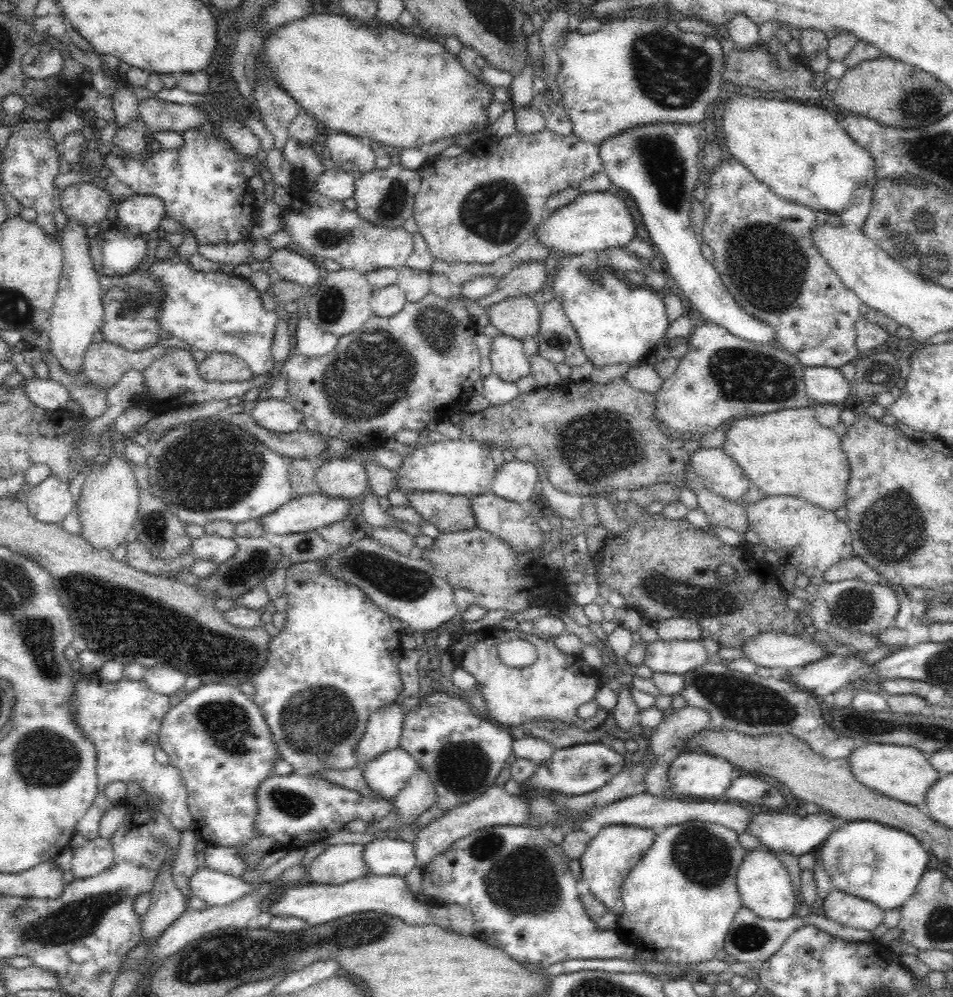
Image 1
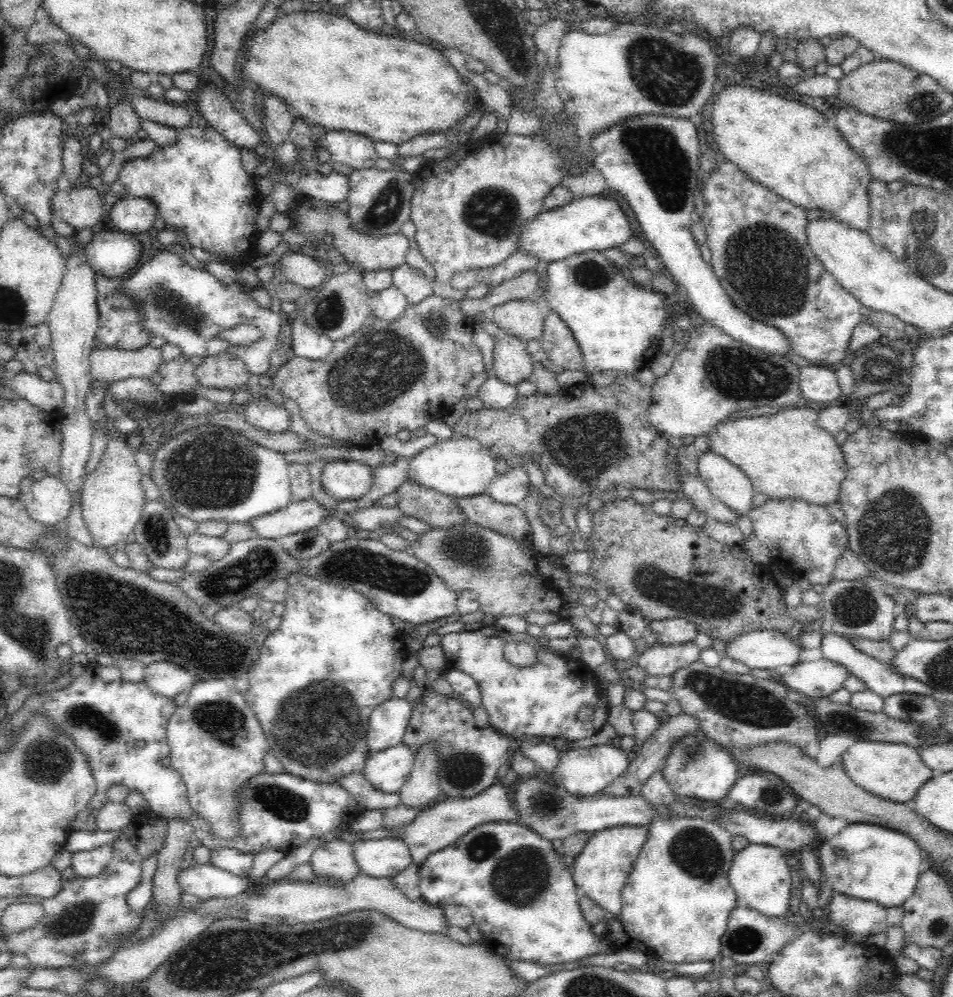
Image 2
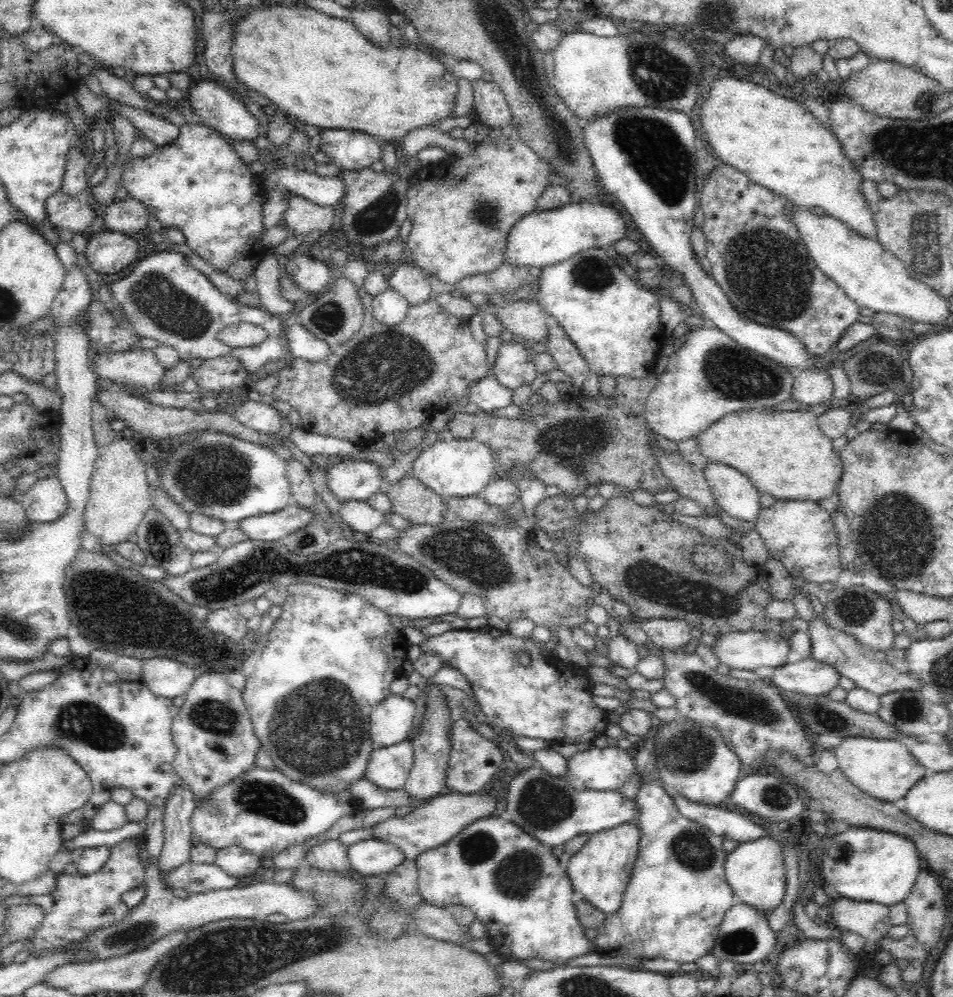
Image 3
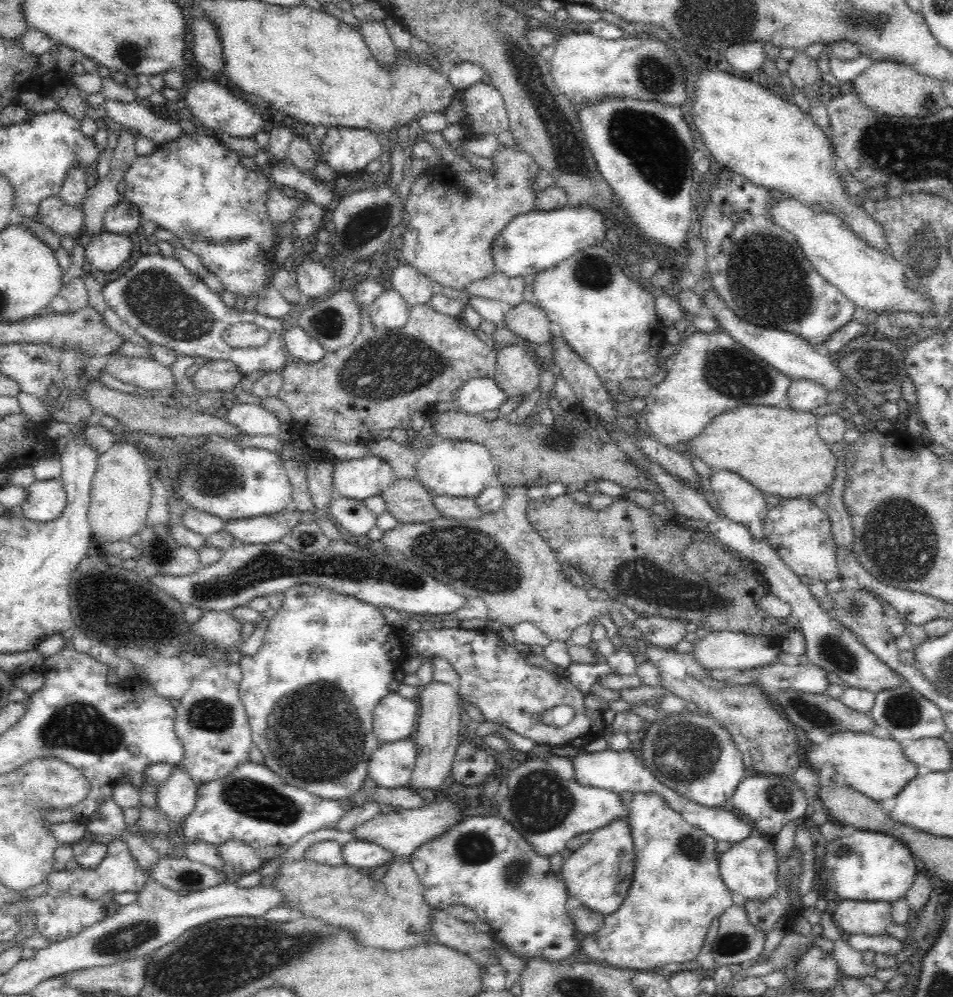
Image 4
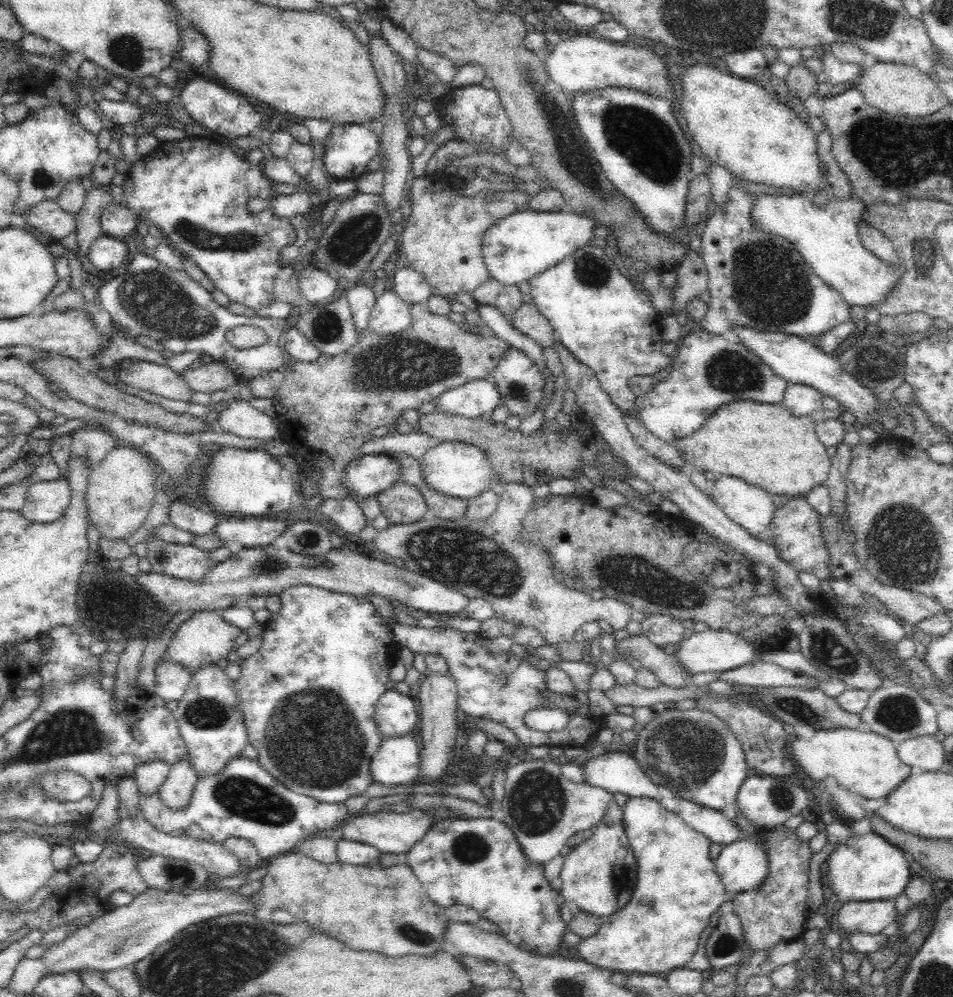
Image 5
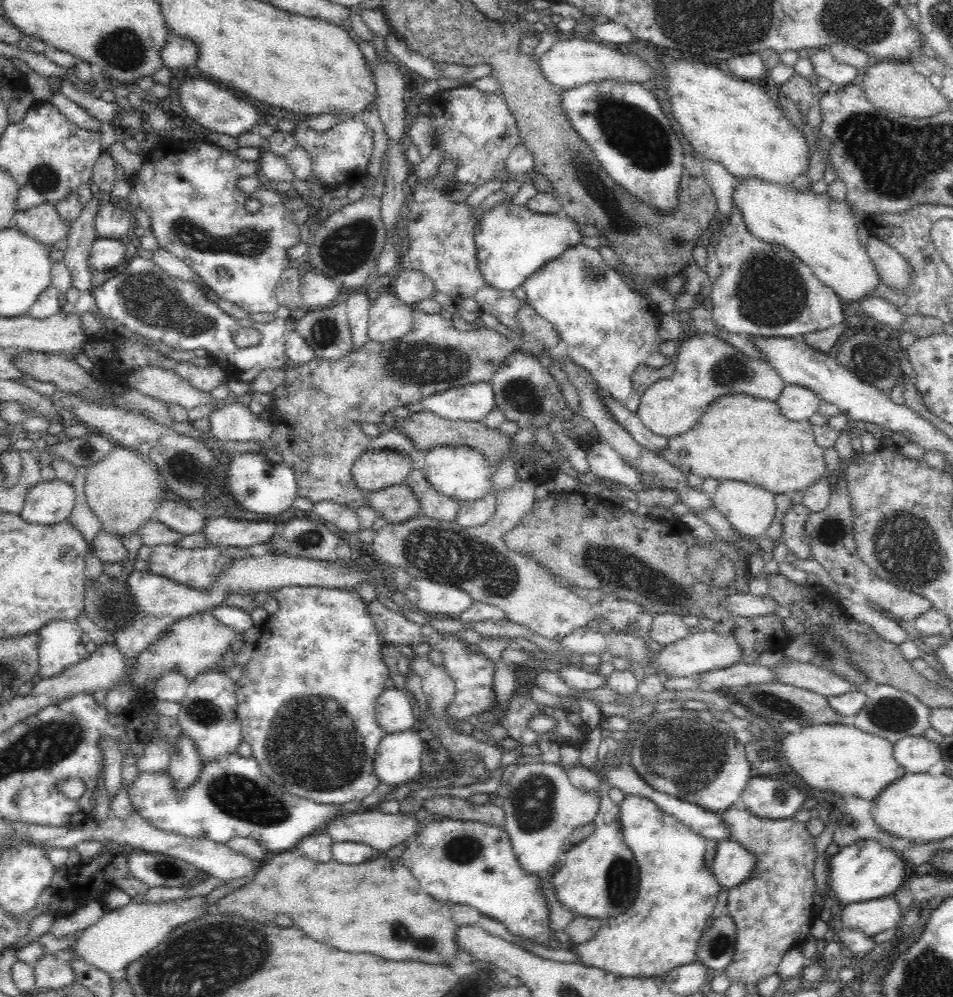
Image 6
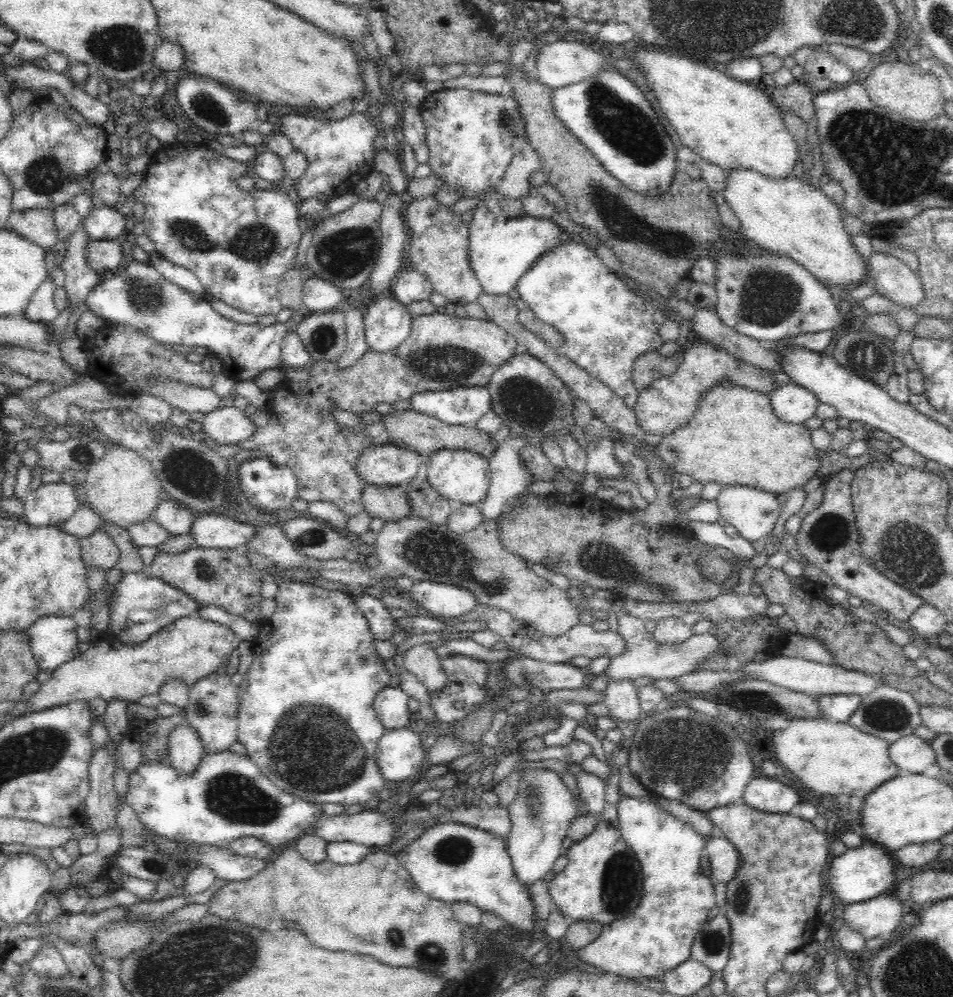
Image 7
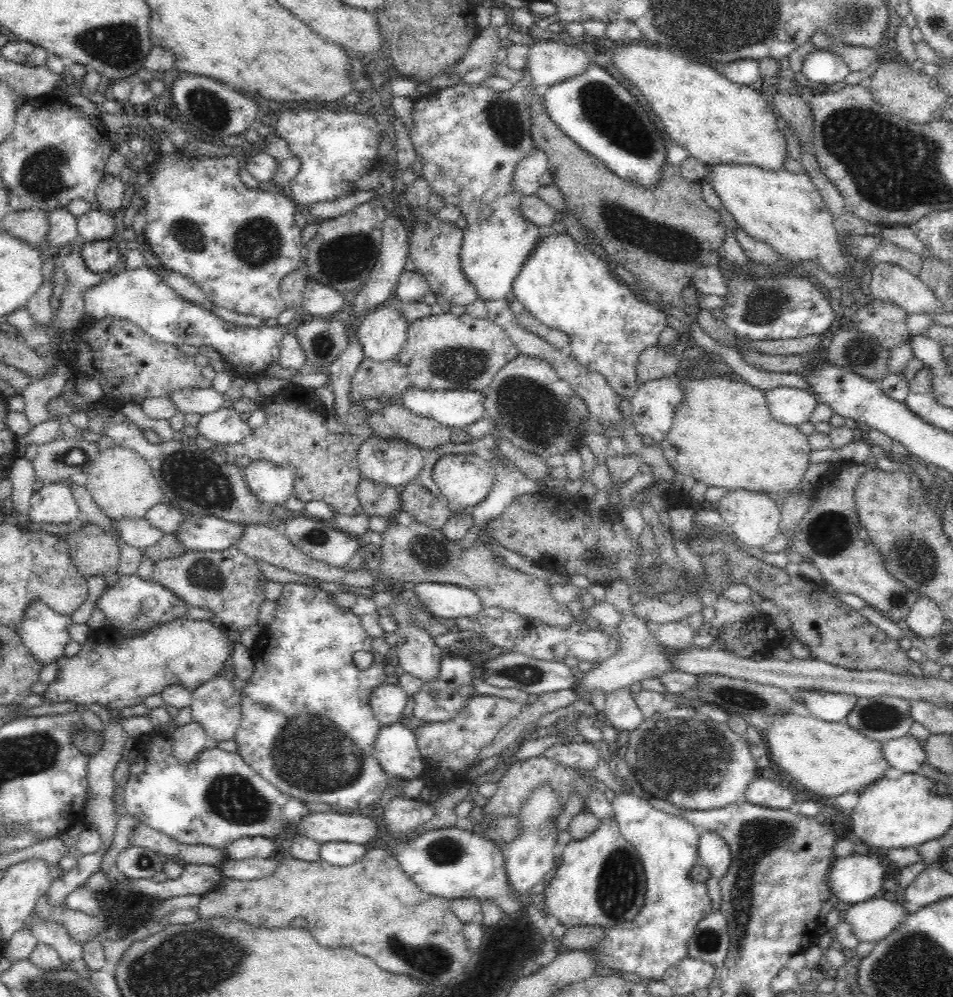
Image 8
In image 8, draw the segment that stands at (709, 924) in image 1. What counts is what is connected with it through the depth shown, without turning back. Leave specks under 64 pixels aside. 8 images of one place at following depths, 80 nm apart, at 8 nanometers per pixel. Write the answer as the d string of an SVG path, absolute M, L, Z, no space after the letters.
M625 787L622 792L616 793L611 803L622 838L637 850L645 869L646 902L644 902L634 920L620 922L618 926L614 926L610 930L608 938L592 950L598 953L600 966L638 974L642 977L642 980L661 981L666 970L675 966L676 962L688 957L687 945L693 931L696 929L699 920L712 912L710 907L711 898L708 895L706 883L692 881L691 879L691 870L697 865L698 860L699 834L692 823L684 820L684 818L672 816L654 808L645 796L636 796L628 787Z

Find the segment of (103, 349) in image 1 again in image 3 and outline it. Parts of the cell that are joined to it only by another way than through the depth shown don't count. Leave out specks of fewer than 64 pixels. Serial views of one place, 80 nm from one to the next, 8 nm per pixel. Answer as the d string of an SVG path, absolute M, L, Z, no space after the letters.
M131 349L128 351L98 353L92 369L98 377L114 383L142 387L158 387L166 369L152 351Z

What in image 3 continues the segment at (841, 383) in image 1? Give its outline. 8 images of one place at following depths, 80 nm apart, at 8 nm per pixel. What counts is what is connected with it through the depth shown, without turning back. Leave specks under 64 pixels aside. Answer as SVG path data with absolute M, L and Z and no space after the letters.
M802 371L795 374L790 399L819 409L831 405L833 383L828 371Z

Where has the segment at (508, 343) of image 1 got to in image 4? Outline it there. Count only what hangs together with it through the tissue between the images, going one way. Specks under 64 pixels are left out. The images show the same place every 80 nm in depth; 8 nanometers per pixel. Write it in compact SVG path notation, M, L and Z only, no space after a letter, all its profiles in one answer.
M505 344L497 354L494 380L506 398L524 402L541 383L536 362L519 345Z

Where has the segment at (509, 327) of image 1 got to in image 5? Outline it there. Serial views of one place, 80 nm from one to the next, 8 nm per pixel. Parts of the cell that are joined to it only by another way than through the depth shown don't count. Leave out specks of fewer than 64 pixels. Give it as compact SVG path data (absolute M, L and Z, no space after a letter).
M522 303L510 320L516 330L535 340L542 348L553 347L556 332L534 303Z

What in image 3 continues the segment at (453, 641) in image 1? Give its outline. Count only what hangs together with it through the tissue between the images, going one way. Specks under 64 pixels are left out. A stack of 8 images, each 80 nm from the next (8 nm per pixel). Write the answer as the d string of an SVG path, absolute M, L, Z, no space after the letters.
M481 621L469 628L450 629L439 635L424 636L424 641L418 646L424 653L438 653L444 662L450 663L468 679L472 696L488 717L490 725L500 733L506 729L515 736L542 738L552 744L576 744L593 741L606 731L608 712L592 703L592 682L584 677L587 670L584 667L580 669L573 662L560 663L552 659L542 645L537 644L534 650L534 662L530 661L528 666L524 666L519 661L520 652L528 652L526 650L534 646L526 646L522 639L514 638L510 633L504 633Z

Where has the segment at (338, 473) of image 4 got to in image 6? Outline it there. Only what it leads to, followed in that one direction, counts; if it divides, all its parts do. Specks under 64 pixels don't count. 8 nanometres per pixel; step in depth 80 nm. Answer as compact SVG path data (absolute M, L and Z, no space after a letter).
M365 447L353 464L352 477L365 494L405 485L419 460L390 449L376 451Z

